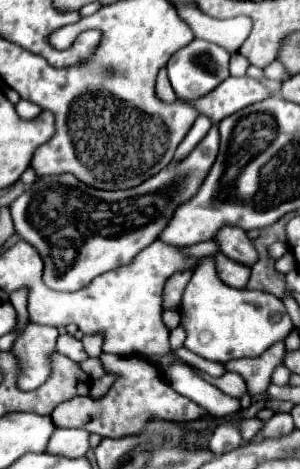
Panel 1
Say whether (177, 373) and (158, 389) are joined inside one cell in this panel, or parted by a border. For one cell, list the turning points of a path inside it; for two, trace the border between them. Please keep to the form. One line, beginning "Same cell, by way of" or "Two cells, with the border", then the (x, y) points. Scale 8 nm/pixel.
Two cells, with the border (164, 371), (163, 375), (168, 384), (178, 394), (189, 398), (198, 406), (204, 408), (207, 415)

